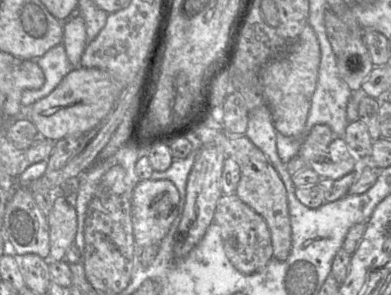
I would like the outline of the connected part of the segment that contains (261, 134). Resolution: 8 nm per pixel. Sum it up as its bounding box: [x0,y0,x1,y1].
[245,104,295,194]

